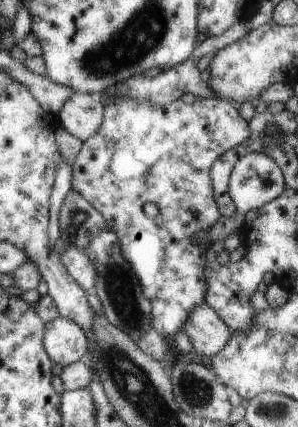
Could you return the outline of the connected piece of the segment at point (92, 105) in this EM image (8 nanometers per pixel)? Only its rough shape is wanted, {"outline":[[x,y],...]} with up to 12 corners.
{"outline":[[74,92],[55,119],[85,141],[100,128],[104,106]]}

